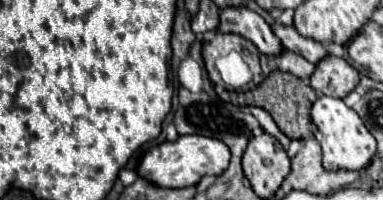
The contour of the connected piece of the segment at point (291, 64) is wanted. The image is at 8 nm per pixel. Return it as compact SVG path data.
M288 50L278 54L278 56L262 56L260 62L262 62L264 74L270 74L274 70L282 70L282 72L290 72L290 74L298 76L304 82L308 82L308 78L316 70L316 66L310 64L306 58L302 58L300 54L288 52Z

